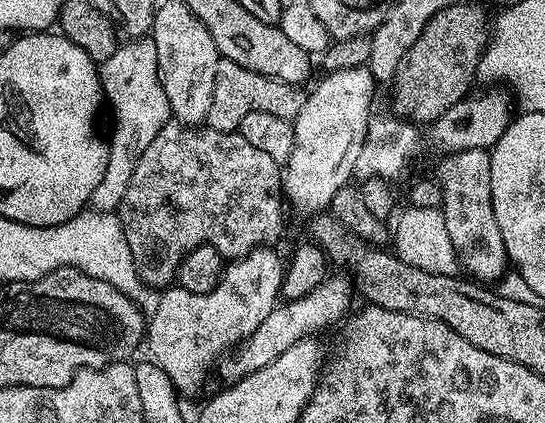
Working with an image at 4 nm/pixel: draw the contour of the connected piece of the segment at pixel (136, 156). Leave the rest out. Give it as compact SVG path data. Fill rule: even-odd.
M144 36L120 44L113 56L99 66L99 82L103 85L106 105L111 105L111 114L115 117L115 131L109 134L105 176L101 176L101 184L93 188L90 205L96 210L115 212L125 196L125 188L129 188L129 180L133 176L133 168L137 168L137 160L141 160L141 152L153 144L153 136L157 136L171 118L169 100L159 79L155 43Z

